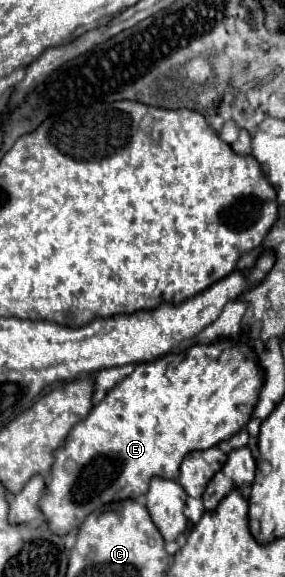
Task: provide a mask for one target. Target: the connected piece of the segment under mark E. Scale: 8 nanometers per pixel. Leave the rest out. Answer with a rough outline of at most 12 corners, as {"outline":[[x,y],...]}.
{"outline":[[255,350],[135,366],[53,452],[65,536],[245,428]]}

